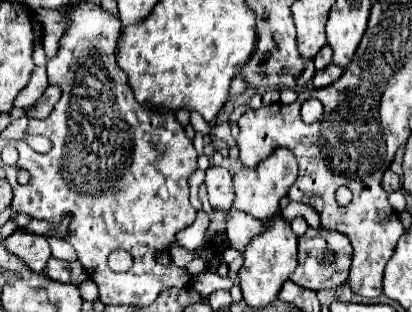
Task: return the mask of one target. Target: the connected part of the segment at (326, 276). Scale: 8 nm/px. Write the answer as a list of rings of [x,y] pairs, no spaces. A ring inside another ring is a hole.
[[[309,228],[305,236],[299,238],[299,266],[293,272],[291,280],[297,286],[311,288],[311,290],[323,290],[323,288],[337,288],[347,282],[349,276],[349,264],[351,264],[353,248],[349,246],[349,240],[337,232],[327,232],[321,228]],[[327,252],[333,254],[333,266],[325,266]]]

